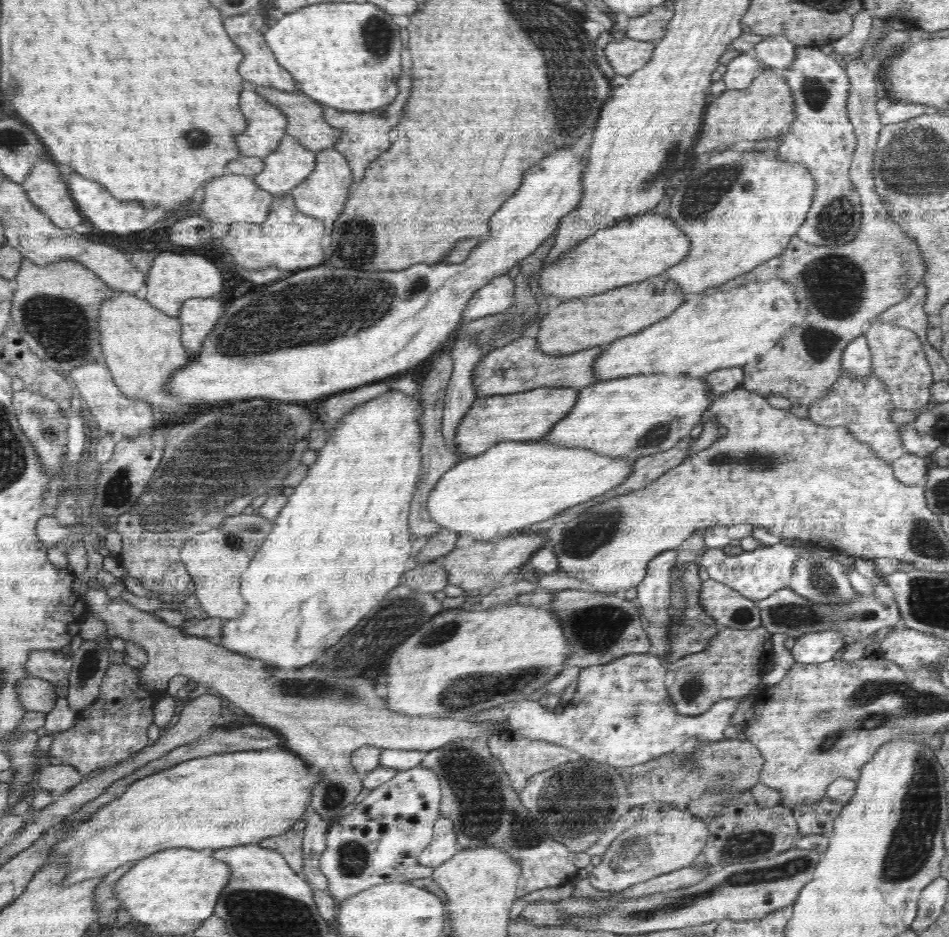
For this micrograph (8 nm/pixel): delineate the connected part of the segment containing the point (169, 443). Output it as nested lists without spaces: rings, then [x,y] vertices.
[[[256,398],[228,406],[212,408],[196,414],[194,420],[172,427],[166,436],[166,452],[152,481],[138,497],[138,502],[113,522],[113,530],[122,536],[120,566],[128,576],[138,578],[144,588],[153,592],[186,595],[195,592],[193,578],[181,562],[181,550],[192,534],[206,532],[220,526],[228,516],[240,514],[254,498],[280,487],[282,480],[300,465],[302,453],[307,450],[309,434],[316,423],[315,414],[306,408],[286,402],[272,402]]]

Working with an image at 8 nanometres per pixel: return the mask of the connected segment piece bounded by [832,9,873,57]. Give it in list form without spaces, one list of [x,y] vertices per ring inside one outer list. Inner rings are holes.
[[[866,9],[856,14],[853,18],[853,27],[850,32],[832,42],[834,55],[840,57],[845,54],[852,54],[868,44],[868,34],[872,29],[872,19],[873,16]]]

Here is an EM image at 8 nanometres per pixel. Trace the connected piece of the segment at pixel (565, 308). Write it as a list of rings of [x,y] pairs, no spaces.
[[[666,272],[632,285],[620,286],[598,296],[554,303],[541,318],[534,338],[544,354],[564,356],[637,334],[643,328],[670,316],[686,300],[680,286],[668,281]]]

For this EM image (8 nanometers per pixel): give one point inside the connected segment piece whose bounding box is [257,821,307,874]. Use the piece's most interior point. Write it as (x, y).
(289, 844)

